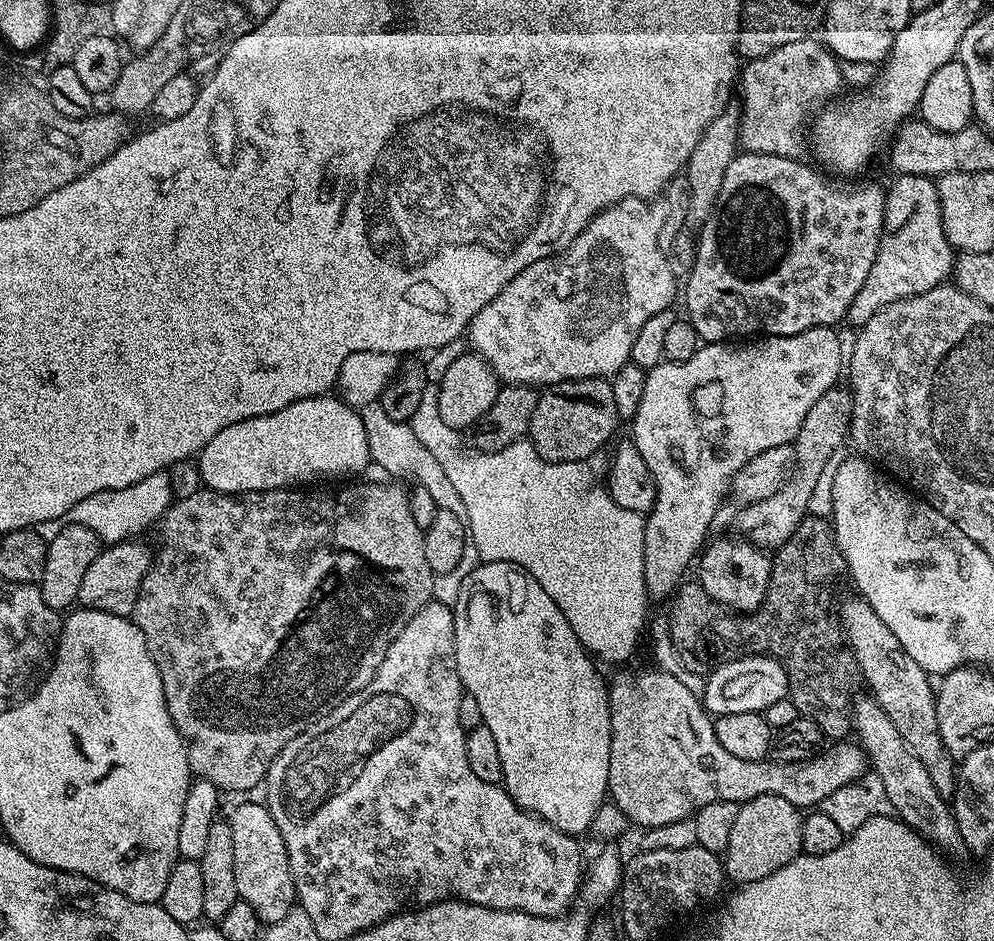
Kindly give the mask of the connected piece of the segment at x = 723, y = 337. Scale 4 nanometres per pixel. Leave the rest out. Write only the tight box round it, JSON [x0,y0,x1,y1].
[682,152,884,342]

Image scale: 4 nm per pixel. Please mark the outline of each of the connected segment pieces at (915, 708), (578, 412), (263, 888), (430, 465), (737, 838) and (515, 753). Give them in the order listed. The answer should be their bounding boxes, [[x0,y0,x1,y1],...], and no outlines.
[[841,595,958,797],[527,376,620,464],[230,804,297,925],[359,402,467,521],[722,796,802,885],[454,562,612,837]]

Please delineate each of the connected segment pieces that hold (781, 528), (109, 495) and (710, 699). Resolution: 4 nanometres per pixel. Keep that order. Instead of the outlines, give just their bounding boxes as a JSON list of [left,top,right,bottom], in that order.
[[736,386,852,550],[39,471,173,545],[702,656,788,717]]

